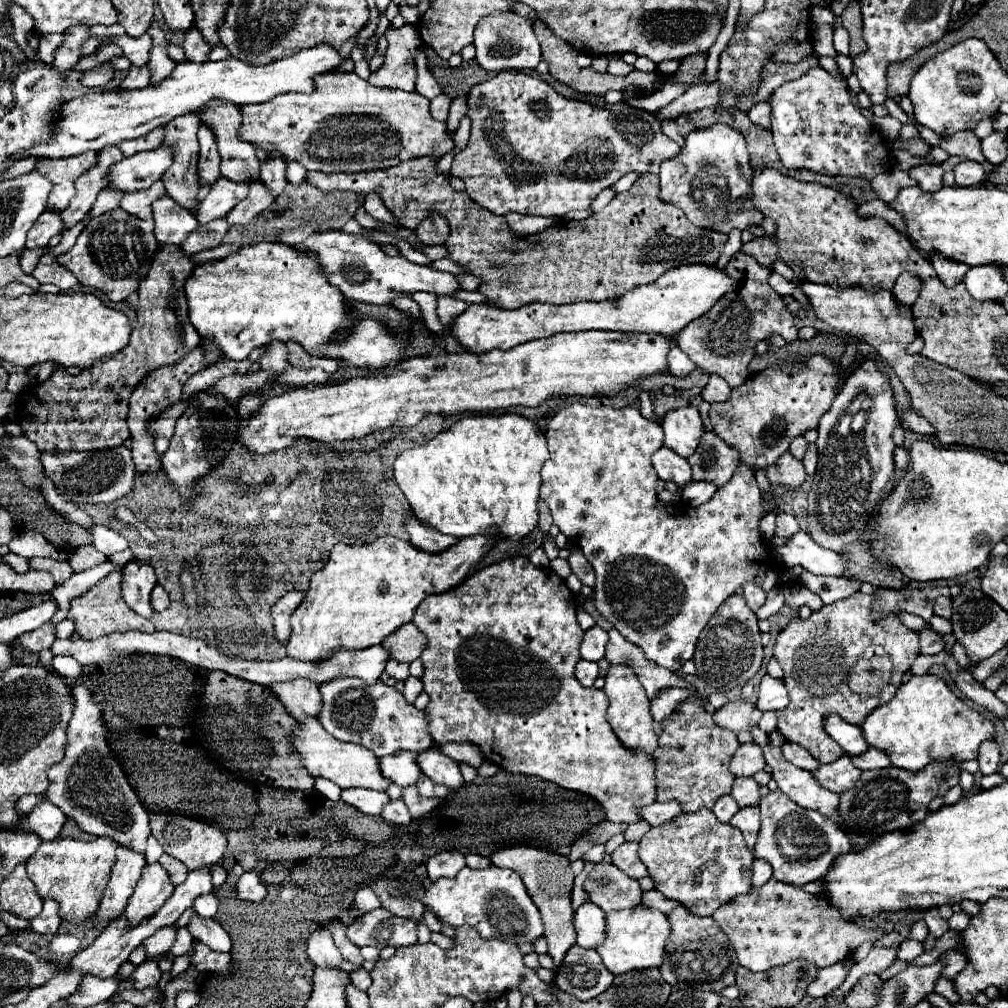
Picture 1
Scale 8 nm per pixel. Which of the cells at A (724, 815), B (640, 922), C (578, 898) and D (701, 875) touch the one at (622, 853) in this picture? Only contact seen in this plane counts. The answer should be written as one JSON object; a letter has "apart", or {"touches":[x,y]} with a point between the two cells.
{"A":"apart","B":"apart","C":"apart","D":{"touches":[641,860]}}

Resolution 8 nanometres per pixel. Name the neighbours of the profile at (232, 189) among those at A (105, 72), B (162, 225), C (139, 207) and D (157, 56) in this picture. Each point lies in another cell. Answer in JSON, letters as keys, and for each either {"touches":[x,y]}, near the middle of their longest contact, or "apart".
{"A":"apart","B":{"touches":[195,217]},"C":"apart","D":"apart"}

